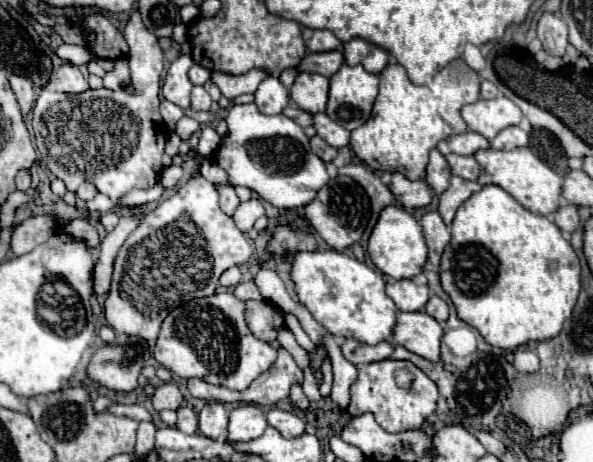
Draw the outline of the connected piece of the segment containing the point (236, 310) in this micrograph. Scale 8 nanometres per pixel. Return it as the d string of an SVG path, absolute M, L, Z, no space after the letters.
M221 292L207 298L189 300L177 306L169 316L163 320L157 346L155 346L155 360L171 370L181 378L203 378L209 384L225 386L231 390L245 390L259 374L263 374L275 362L277 350L271 348L267 342L257 340L245 322L245 302L237 300L233 292Z

